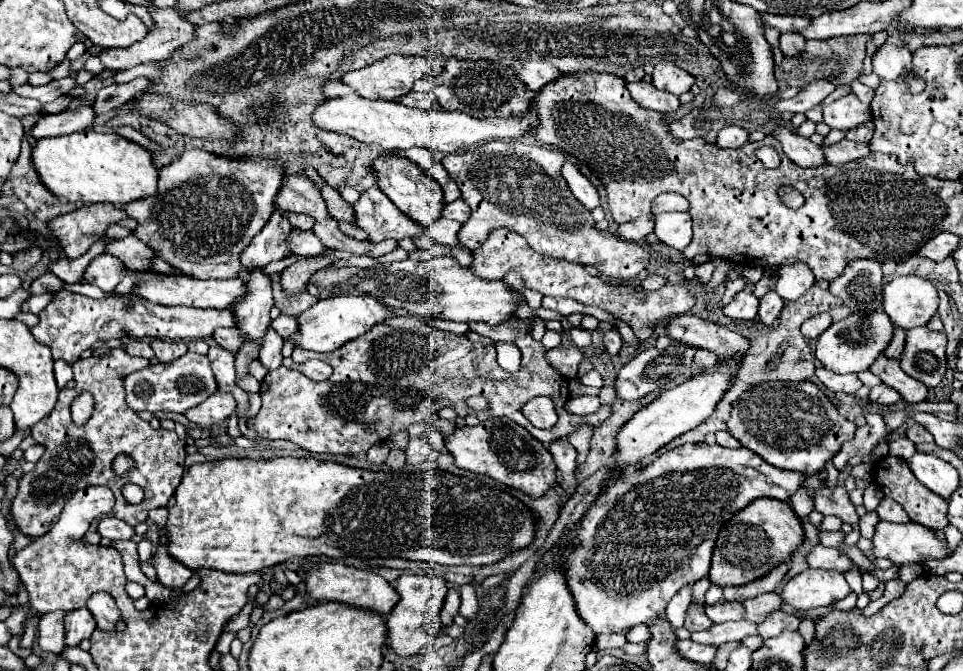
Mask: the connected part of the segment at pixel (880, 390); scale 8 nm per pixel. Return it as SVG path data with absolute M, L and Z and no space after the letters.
M879 384L879 386L871 388L869 398L871 398L873 402L879 402L879 404L889 404L889 406L893 406L893 404L897 404L897 402L901 400L899 392L897 392L897 390L893 390L893 388L889 388L889 386L885 386L885 384Z

